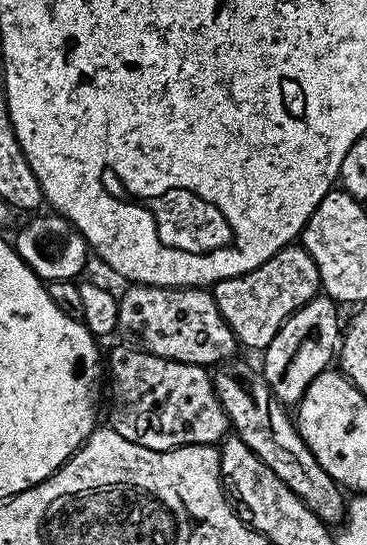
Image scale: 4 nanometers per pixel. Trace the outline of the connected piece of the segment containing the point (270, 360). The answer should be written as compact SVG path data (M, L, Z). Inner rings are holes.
M317 295L309 303L305 303L286 321L273 335L273 343L262 350L263 365L261 372L265 383L271 388L275 400L284 407L298 406L305 395L309 383L317 379L317 375L328 372L330 363L337 353L341 340L341 321L336 302L326 295Z

